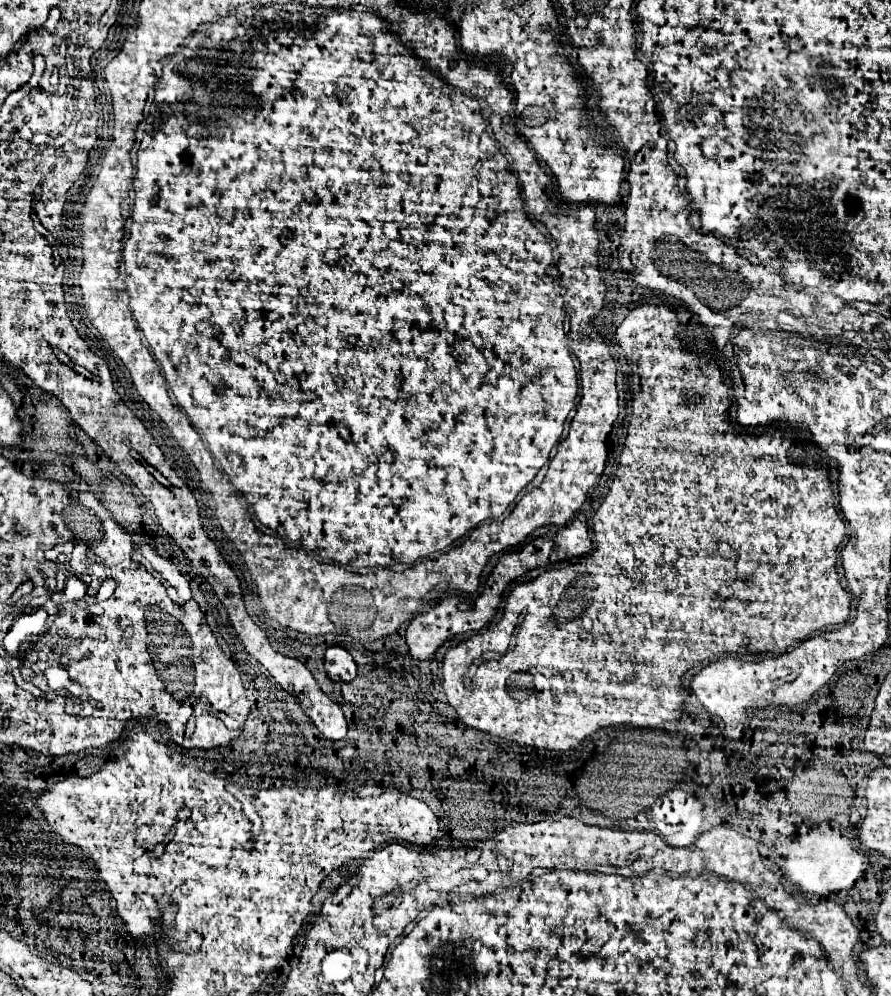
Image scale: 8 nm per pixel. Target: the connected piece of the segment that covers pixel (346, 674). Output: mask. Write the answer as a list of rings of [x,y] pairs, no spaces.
[[[332,645],[326,649],[324,669],[332,681],[352,681],[356,677],[356,663],[352,655],[340,645]]]

